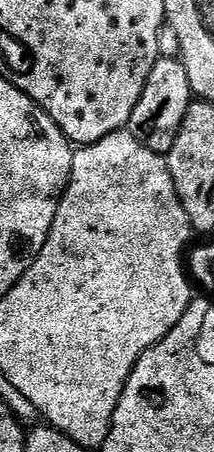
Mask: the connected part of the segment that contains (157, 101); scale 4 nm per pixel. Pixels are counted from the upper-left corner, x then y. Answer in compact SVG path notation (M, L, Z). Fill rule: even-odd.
M160 58L149 74L149 82L137 102L131 115L129 131L149 150L160 154L170 152L175 145L179 128L183 125L185 114L193 102L193 93L189 86L189 74L185 74L183 61L178 58Z

